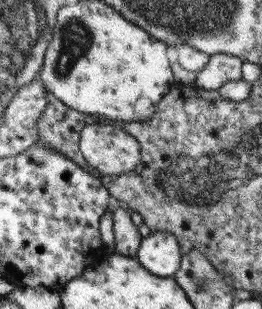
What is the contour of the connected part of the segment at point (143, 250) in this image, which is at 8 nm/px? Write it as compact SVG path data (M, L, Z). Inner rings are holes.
M152 233L141 239L134 259L151 275L172 278L179 269L181 256L174 236Z

